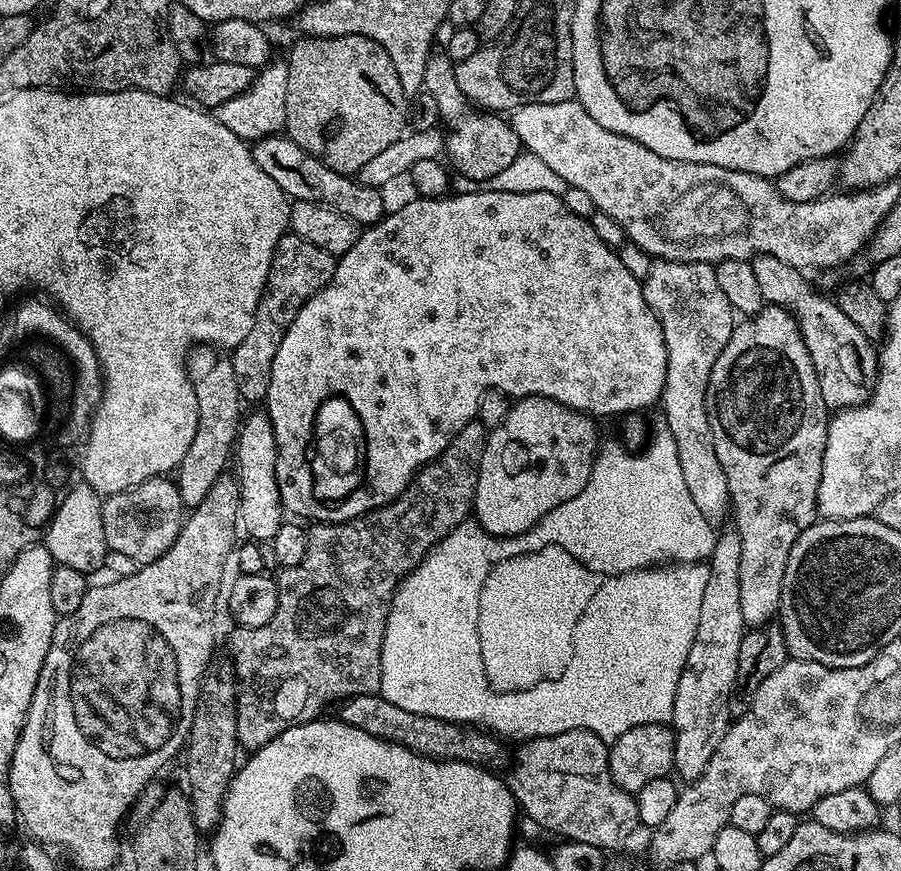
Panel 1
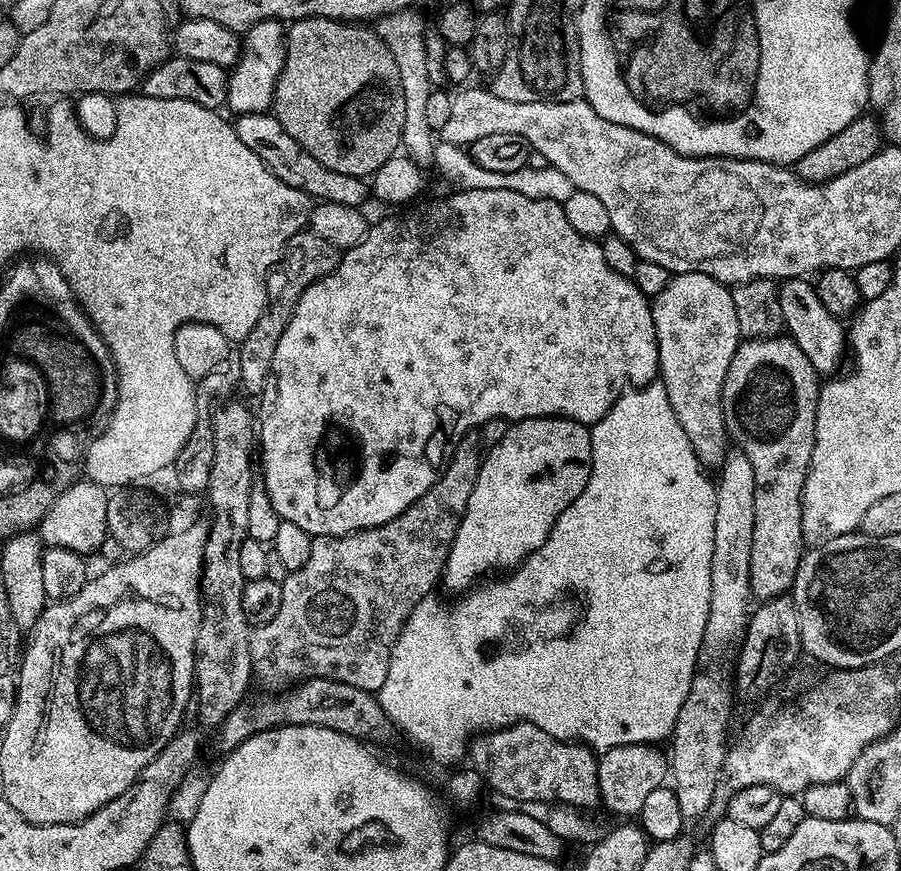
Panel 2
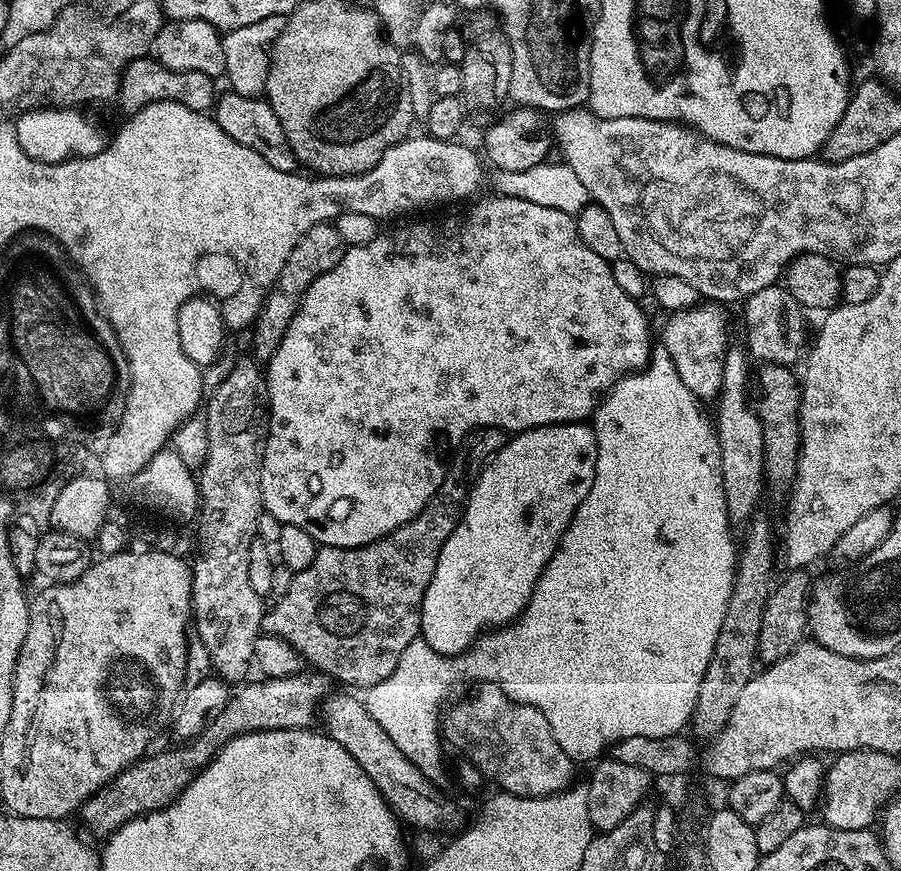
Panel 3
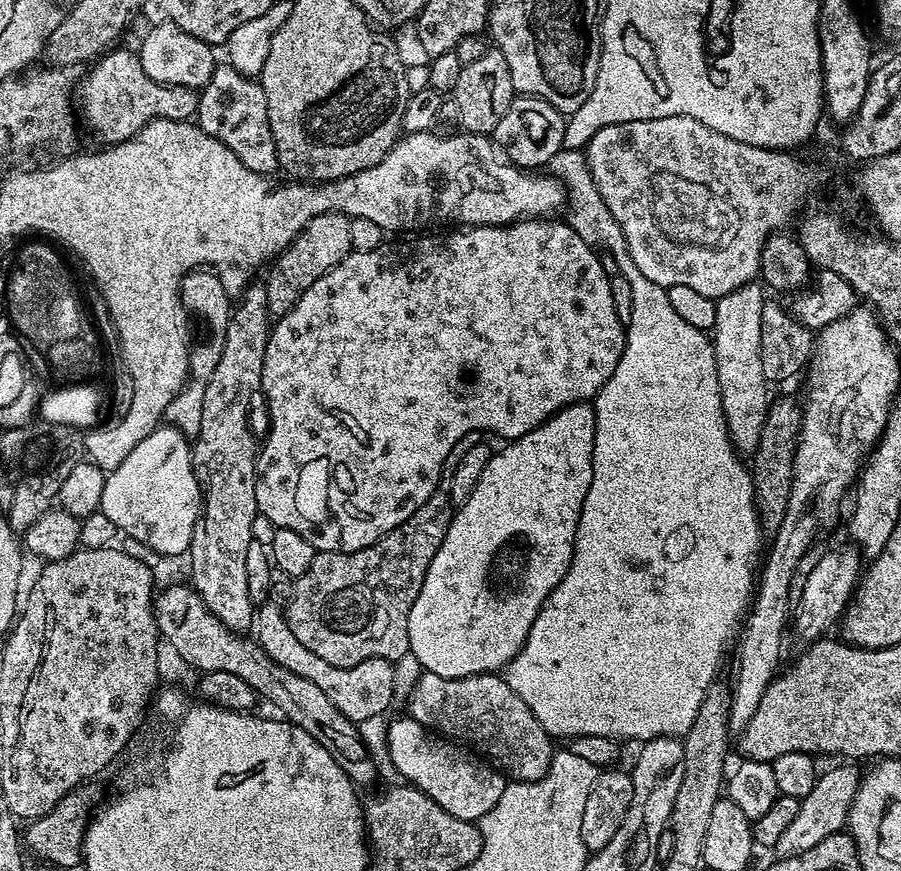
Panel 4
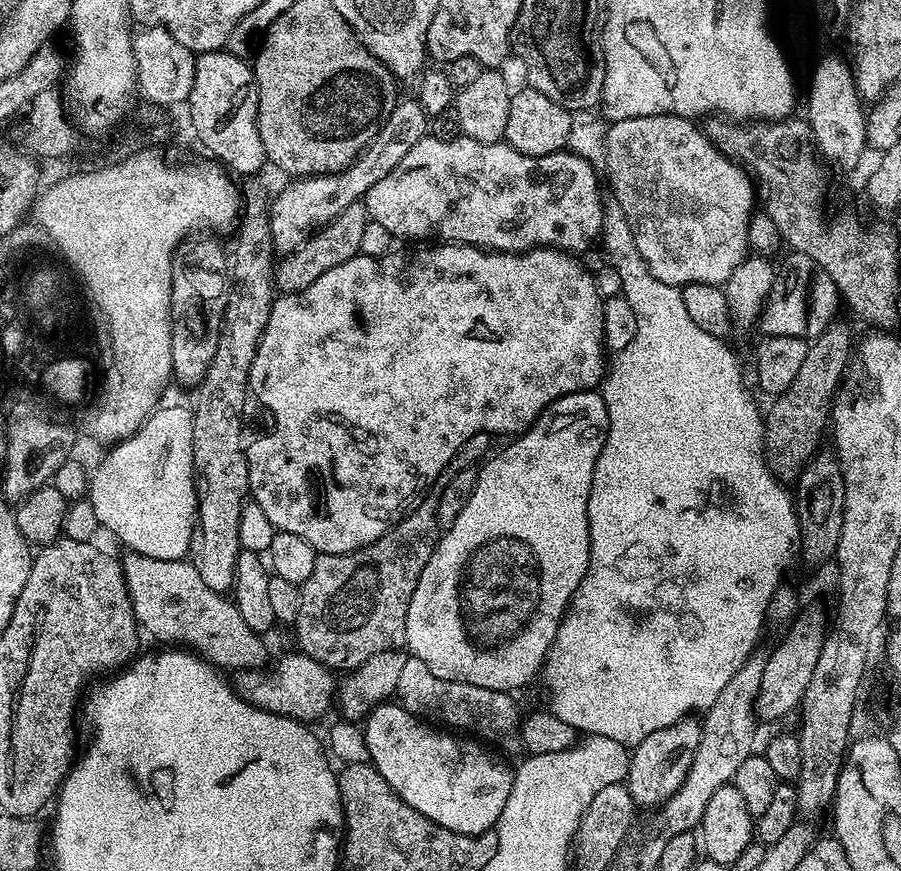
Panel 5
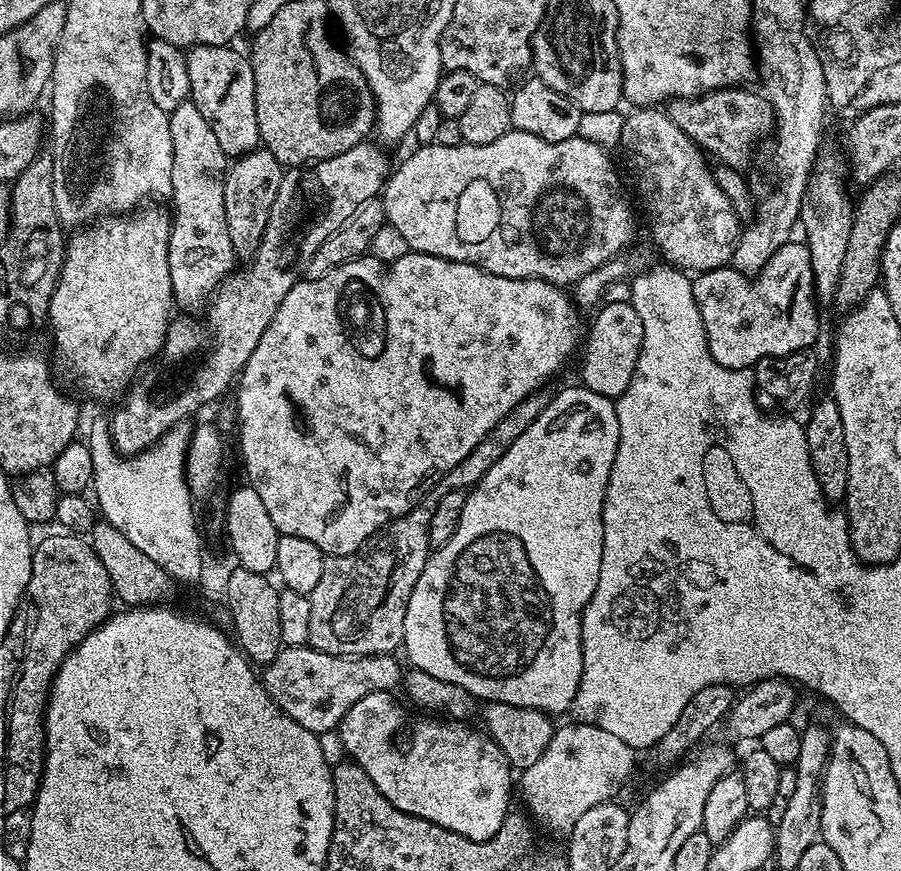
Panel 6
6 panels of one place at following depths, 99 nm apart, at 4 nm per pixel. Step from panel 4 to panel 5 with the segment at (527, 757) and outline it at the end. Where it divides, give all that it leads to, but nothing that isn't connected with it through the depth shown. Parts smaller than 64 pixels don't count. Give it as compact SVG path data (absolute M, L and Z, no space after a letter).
M414 655L407 657L399 674L394 696L398 703L414 716L419 716L428 722L439 722L452 730L465 728L468 731L465 733L468 734L472 734L477 728L485 736L483 737L485 741L504 740L511 732L513 735L514 722L519 721L522 716L522 712L516 709L513 697L509 693L486 690L482 686L470 686L466 682L440 680L434 674L430 674L430 666L426 666L426 662L422 662Z

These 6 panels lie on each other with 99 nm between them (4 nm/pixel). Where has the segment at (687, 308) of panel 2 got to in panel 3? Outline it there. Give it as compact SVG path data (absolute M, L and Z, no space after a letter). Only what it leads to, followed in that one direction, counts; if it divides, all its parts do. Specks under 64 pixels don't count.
M699 302L692 308L671 313L664 324L662 347L674 362L678 378L682 378L686 390L701 402L715 401L720 395L724 359L730 347L728 341L728 316L716 302Z

